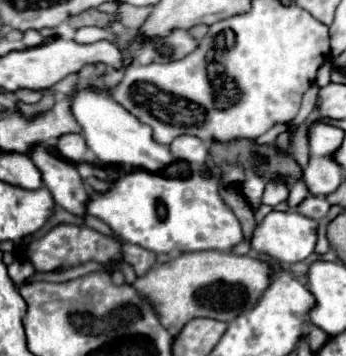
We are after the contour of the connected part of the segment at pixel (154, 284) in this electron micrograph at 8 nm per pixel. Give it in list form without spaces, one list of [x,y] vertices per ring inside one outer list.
[[[217,250],[187,252],[175,260],[153,266],[145,276],[137,278],[133,286],[153,304],[165,330],[171,336],[177,336],[193,318],[231,322],[247,308],[247,300],[249,308],[253,308],[269,286],[269,264],[253,256],[235,256]]]

